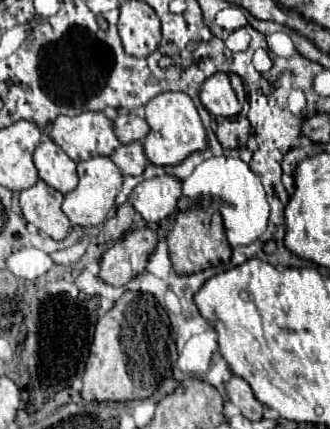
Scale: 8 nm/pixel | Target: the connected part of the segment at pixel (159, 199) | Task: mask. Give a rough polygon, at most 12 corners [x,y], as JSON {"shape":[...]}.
{"shape":[[162,175],[136,185],[128,201],[144,221],[176,209],[182,183]]}

